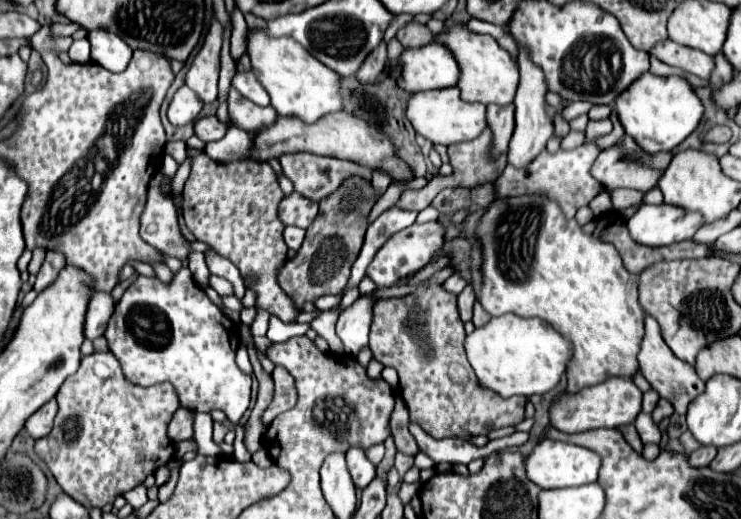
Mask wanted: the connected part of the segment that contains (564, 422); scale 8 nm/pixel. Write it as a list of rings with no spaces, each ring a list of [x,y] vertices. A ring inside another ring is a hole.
[[[609,377],[599,385],[581,389],[577,395],[563,393],[561,401],[557,399],[555,407],[551,409],[551,423],[555,429],[565,433],[581,433],[599,427],[631,425],[641,413],[641,399],[643,399],[641,389],[629,377]]]

